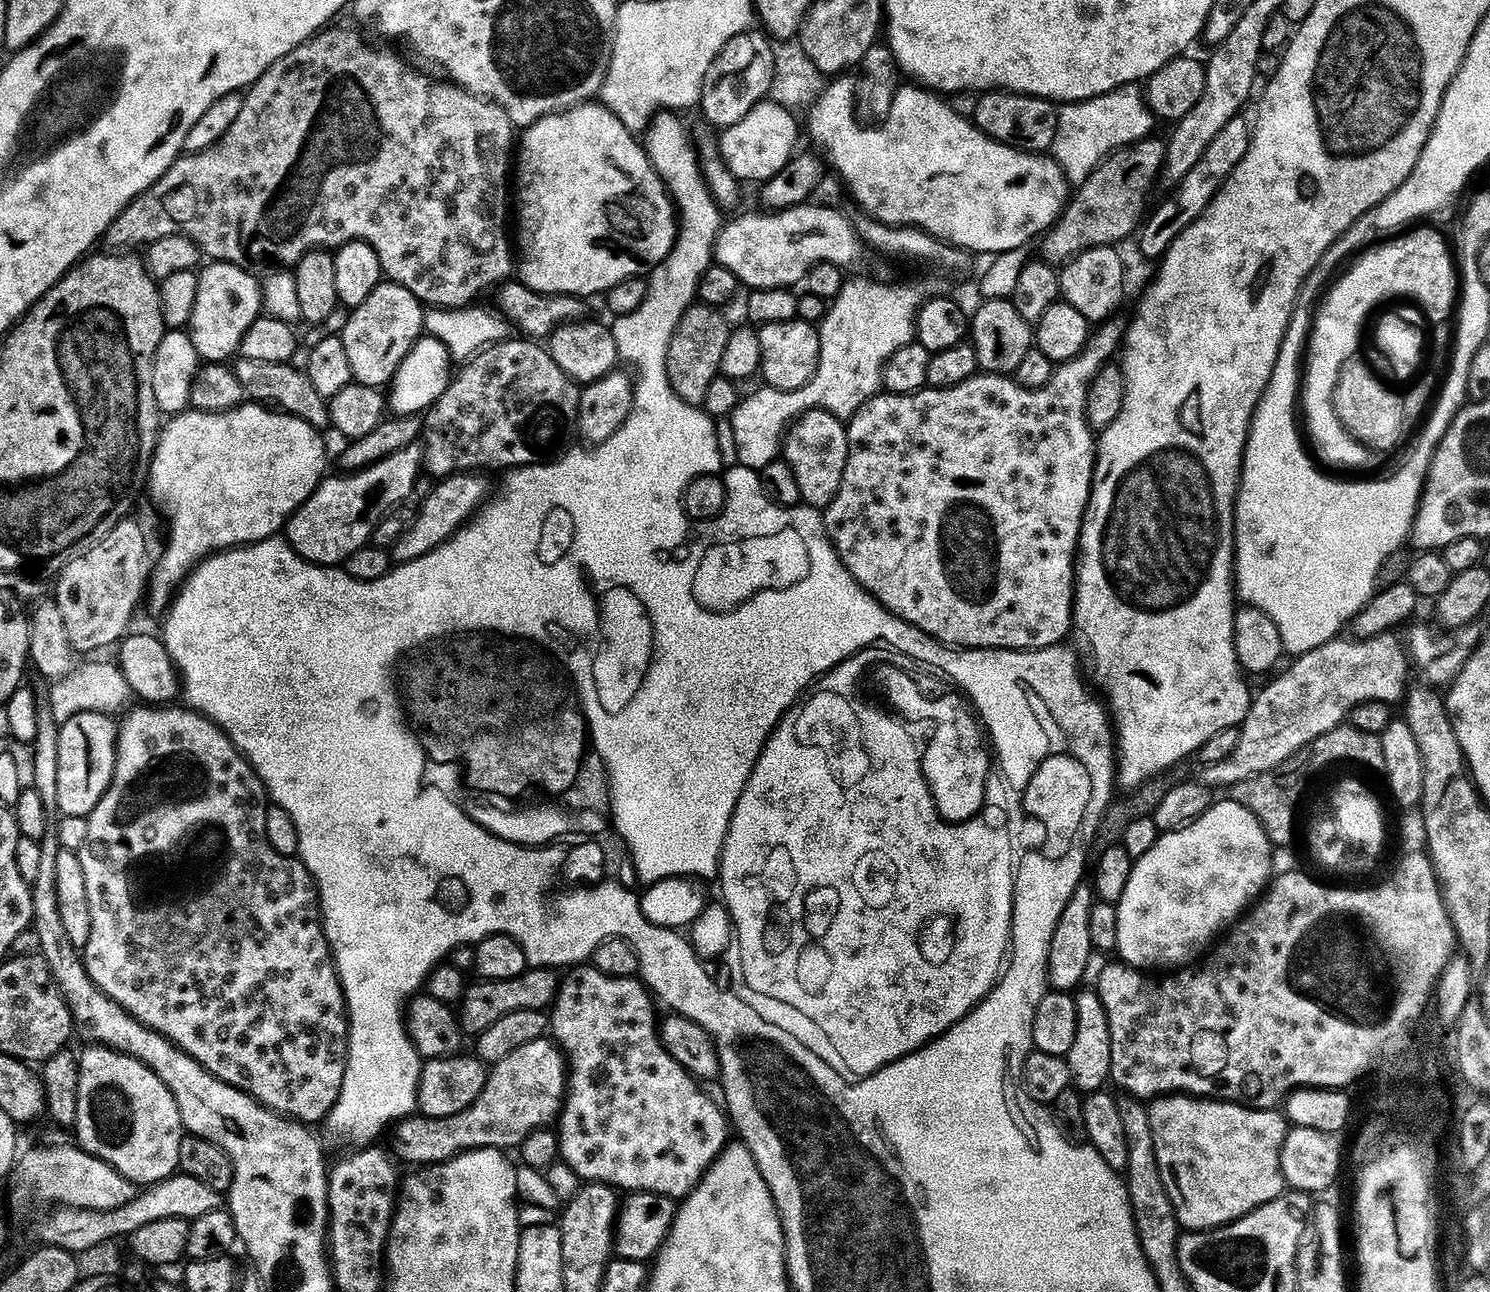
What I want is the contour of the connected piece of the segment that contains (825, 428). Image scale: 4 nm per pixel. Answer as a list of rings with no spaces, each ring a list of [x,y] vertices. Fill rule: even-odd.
[[[814,411],[801,416],[784,437],[782,458],[794,470],[794,479],[798,481],[801,501],[807,507],[823,510],[838,498],[838,490],[842,490],[842,474],[846,474],[846,462],[848,461],[848,429],[845,421],[839,420],[829,412]]]

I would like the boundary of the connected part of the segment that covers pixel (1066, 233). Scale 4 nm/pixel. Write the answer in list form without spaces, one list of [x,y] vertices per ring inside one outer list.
[[[1156,139],[1139,140],[1136,144],[1119,148],[1097,166],[1094,174],[1090,174],[1090,178],[1071,193],[1059,220],[1039,241],[1039,259],[1053,266],[1063,266],[1086,250],[1120,246],[1123,240],[1137,235],[1149,211],[1148,199],[1161,183],[1167,156],[1167,143]]]

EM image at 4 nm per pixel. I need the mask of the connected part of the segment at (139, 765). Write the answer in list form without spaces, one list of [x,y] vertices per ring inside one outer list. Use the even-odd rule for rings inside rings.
[[[187,706],[139,707],[125,711],[124,721],[119,721],[114,779],[102,801],[87,817],[89,824],[114,824],[122,792],[127,792],[136,776],[142,777],[151,770],[160,771],[175,788],[190,788],[190,784],[230,788],[230,772],[246,772],[245,756],[234,746],[232,739],[201,712],[193,712]]]

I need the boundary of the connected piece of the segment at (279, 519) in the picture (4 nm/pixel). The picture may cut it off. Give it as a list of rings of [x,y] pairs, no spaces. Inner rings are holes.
[[[245,402],[229,412],[197,412],[189,410],[173,416],[161,427],[160,439],[156,441],[156,452],[152,456],[152,465],[148,471],[147,491],[152,491],[158,507],[164,511],[168,519],[168,545],[164,553],[159,553],[154,564],[154,571],[150,581],[150,600],[152,596],[152,608],[156,612],[163,613],[171,605],[178,589],[184,581],[191,576],[196,566],[208,559],[209,556],[231,550],[241,546],[256,544],[260,540],[271,540],[277,535],[276,532],[285,527],[292,515],[297,512],[305,502],[314,494],[314,490],[325,479],[324,467],[328,464],[328,452],[324,449],[324,440],[321,433],[314,426],[307,424],[305,420],[299,420],[297,416],[289,416],[279,410],[273,410],[265,405],[255,402]]]

